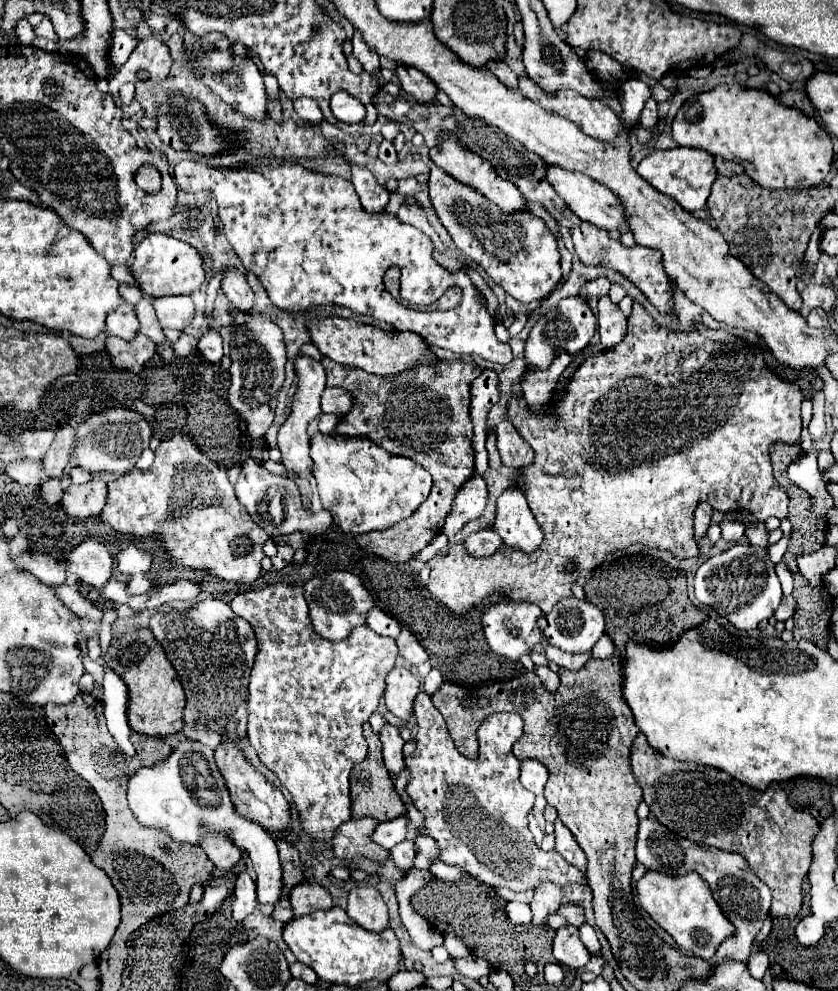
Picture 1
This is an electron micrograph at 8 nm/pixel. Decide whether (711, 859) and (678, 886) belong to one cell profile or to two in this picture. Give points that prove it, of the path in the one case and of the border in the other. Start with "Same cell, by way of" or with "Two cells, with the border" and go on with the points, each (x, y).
Two cells, with the border (648, 870), (666, 873), (673, 877), (682, 877), (692, 872), (698, 873), (709, 884), (715, 901), (717, 901), (721, 911), (727, 917)

